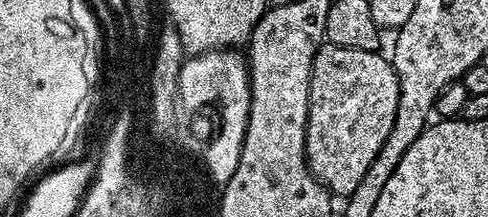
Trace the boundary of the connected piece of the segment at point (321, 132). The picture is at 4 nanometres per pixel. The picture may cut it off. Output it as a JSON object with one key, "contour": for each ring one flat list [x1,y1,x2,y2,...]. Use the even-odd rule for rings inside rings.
{"contour":[[324,43,315,54,309,87,305,161,314,176,337,198,347,198,375,162,399,110,399,78,380,51,351,50]]}

